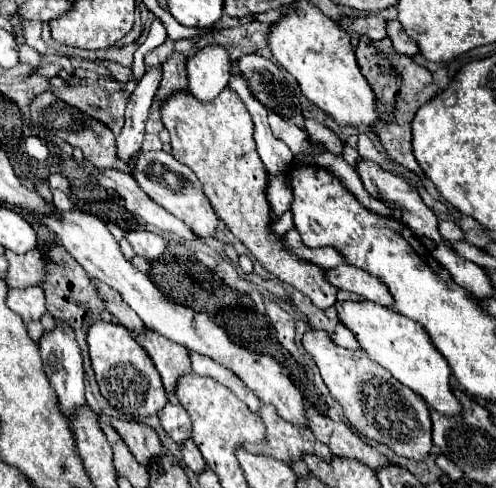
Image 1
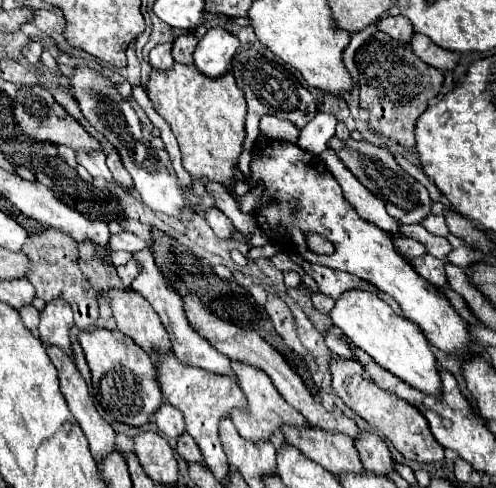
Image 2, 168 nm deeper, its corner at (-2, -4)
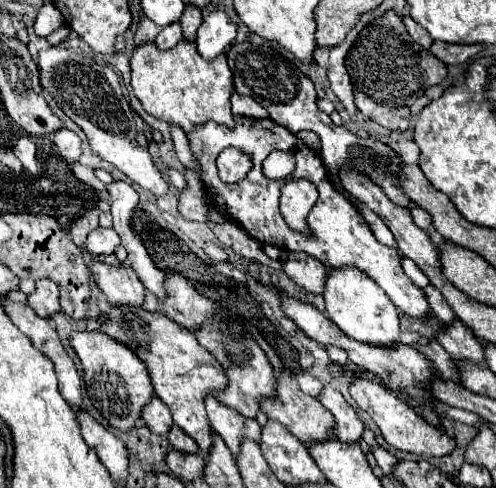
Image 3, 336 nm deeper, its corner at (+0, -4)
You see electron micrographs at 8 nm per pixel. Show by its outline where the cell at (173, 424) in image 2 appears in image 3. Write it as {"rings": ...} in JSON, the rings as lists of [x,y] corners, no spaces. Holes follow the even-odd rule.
{"rings":[[[156,396],[144,406],[144,410],[142,410],[142,418],[144,418],[146,426],[148,426],[154,434],[160,434],[160,436],[168,434],[170,428],[174,426],[170,408],[168,408],[160,398],[156,398]]]}

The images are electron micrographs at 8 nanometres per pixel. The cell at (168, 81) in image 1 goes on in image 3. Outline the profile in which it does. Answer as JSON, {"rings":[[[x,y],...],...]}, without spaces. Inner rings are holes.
{"rings":[[[186,6],[184,18],[180,18],[180,26],[182,26],[184,40],[194,42],[196,40],[196,30],[198,30],[200,24],[202,24],[202,12],[196,10],[194,6]]]}

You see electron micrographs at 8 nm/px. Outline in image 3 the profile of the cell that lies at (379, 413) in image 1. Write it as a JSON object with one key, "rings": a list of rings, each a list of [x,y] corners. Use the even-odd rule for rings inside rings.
{"rings":[[[356,378],[354,384],[350,386],[350,396],[362,410],[366,410],[370,414],[370,418],[380,428],[384,440],[390,442],[390,446],[396,448],[396,450],[412,452],[412,454],[418,454],[418,456],[440,458],[440,456],[450,454],[456,448],[454,438],[450,438],[446,434],[446,430],[434,430],[434,426],[428,424],[424,418],[420,418],[406,402],[398,400],[392,392],[384,390],[380,384],[376,384],[372,380]]]}

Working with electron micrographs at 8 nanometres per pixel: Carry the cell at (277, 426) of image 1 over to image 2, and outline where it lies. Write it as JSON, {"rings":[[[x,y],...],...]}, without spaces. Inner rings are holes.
{"rings":[[[230,360],[230,366],[234,366],[234,374],[238,374],[238,386],[242,388],[246,402],[248,402],[248,410],[232,410],[230,418],[234,422],[234,426],[238,428],[238,432],[248,438],[248,440],[260,440],[260,438],[270,438],[274,430],[280,428],[280,424],[288,422],[288,424],[298,424],[298,426],[306,426],[306,418],[292,408],[282,396],[280,392],[274,388],[274,384],[270,382],[270,378],[264,374],[264,370],[258,370],[256,366],[250,366],[246,362],[234,362]]]}

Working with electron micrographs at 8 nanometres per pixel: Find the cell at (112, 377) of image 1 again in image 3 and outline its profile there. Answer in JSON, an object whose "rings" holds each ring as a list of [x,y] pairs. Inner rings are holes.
{"rings":[[[72,332],[70,346],[82,362],[86,392],[92,404],[108,420],[110,426],[122,432],[132,430],[142,416],[142,408],[154,396],[146,364],[126,344],[112,340],[104,332]]]}

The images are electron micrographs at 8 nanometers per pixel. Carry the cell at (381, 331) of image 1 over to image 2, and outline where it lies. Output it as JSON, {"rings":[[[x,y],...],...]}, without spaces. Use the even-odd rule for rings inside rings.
{"rings":[[[348,290],[336,300],[330,316],[334,320],[334,326],[340,328],[342,334],[358,348],[362,348],[368,356],[372,356],[382,368],[426,394],[440,392],[438,366],[426,336],[414,322],[398,316],[382,298],[378,298],[378,294],[370,290]]]}

